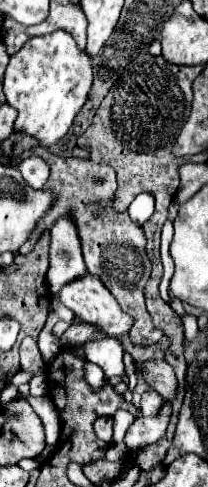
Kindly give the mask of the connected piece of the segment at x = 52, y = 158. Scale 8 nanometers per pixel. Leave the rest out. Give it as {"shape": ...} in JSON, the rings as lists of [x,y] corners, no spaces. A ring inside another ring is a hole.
{"shape":[[[41,145],[31,147],[23,151],[23,155],[17,157],[21,163],[25,157],[37,155],[43,161],[47,161],[51,173],[49,181],[43,185],[43,189],[53,191],[53,205],[51,209],[41,217],[39,231],[49,229],[55,219],[71,213],[75,223],[79,225],[79,235],[81,235],[81,245],[83,245],[83,257],[87,263],[87,271],[91,275],[97,275],[101,283],[113,293],[117,303],[125,313],[129,313],[135,319],[133,329],[129,331],[129,337],[133,343],[139,345],[151,345],[157,343],[163,333],[153,325],[151,315],[145,309],[145,285],[151,275],[151,261],[145,253],[145,235],[143,229],[131,221],[129,213],[115,211],[113,209],[113,199],[117,191],[117,181],[115,181],[115,171],[107,165],[99,165],[95,161],[83,161],[83,159],[61,159]],[[95,175],[101,175],[103,181],[95,183]]]}

